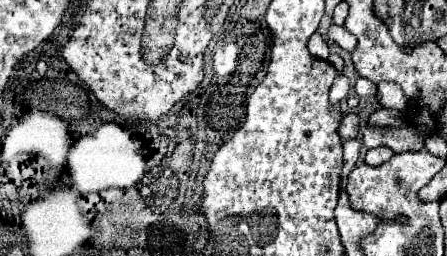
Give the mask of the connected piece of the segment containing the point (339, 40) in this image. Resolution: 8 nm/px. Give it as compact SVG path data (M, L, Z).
M331 25L331 27L329 27L329 39L335 41L339 47L343 47L343 49L349 51L349 53L357 47L355 35L347 33L347 29L337 29L337 25Z

